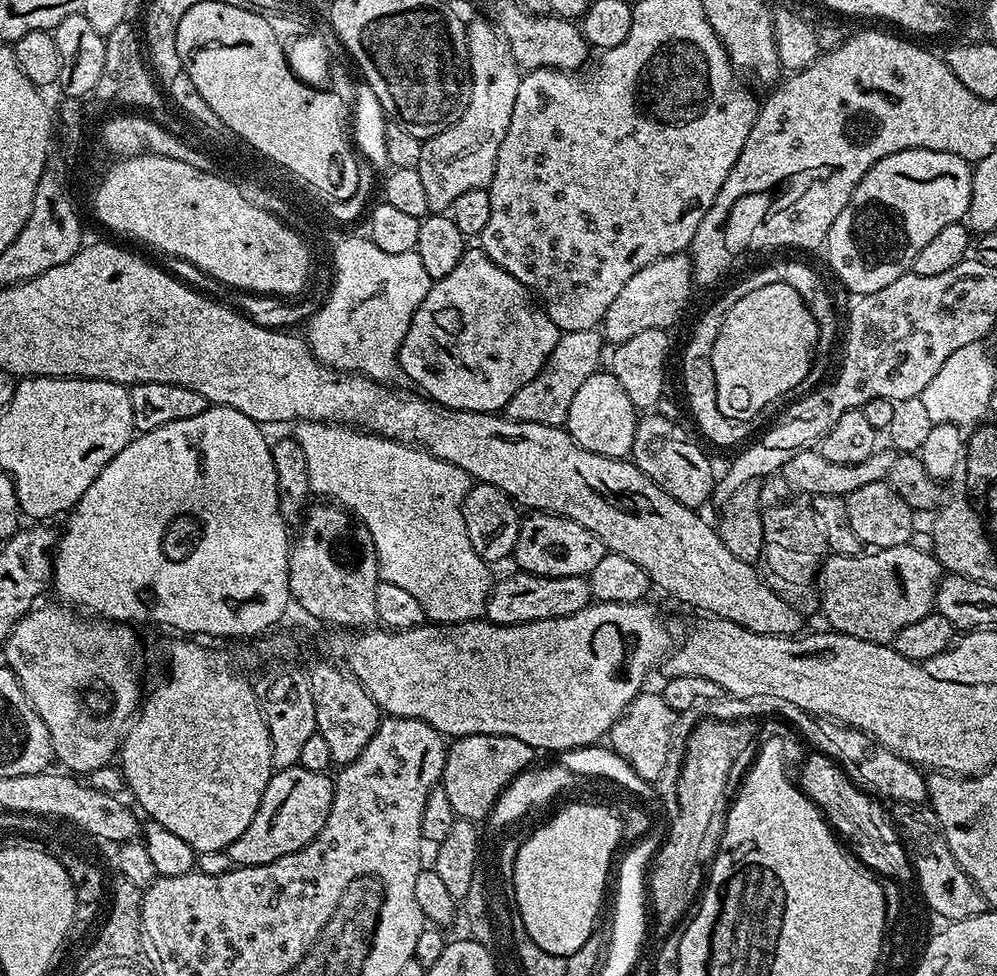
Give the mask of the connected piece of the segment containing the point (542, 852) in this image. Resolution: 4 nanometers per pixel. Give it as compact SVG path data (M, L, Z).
M579 802L571 803L566 805L553 820L546 821L524 845L521 846L520 844L515 849L516 860L513 866L513 884L516 891L517 906L521 912L521 922L526 926L526 934L530 934L530 938L535 944L542 946L542 950L565 958L571 958L575 954L575 951L594 933L598 917L600 916L598 915L600 903L604 900L604 883L608 880L608 867L612 864L612 855L615 854L616 847L619 846L620 842L622 843L622 820L620 816L619 819L611 812L611 807Z

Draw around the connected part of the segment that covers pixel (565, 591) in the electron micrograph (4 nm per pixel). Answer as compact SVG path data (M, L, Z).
M519 570L513 573L513 576L508 576L505 580L497 579L493 583L492 592L488 595L486 616L493 624L529 624L535 620L562 618L570 614L578 614L578 610L593 603L592 591L587 579L583 576L535 576Z

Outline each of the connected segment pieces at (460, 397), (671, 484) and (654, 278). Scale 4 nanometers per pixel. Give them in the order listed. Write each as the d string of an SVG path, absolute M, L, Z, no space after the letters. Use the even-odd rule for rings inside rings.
M473 246L462 254L458 266L454 266L446 278L435 281L426 298L422 298L410 322L410 330L406 330L400 343L398 368L414 383L420 384L416 385L419 391L441 408L496 414L507 409L516 391L542 370L561 335L560 328L554 326L543 307L530 295L527 286L506 274L506 270L495 264L483 248Z
M644 414L636 421L634 430L634 446L630 453L630 459L646 478L650 478L670 498L682 502L682 506L703 509L704 503L712 500L714 487L714 472L712 476L712 464L708 456L675 424L664 416L652 416L656 414Z
M687 255L667 256L658 262L650 262L650 266L642 266L642 270L638 270L622 290L618 290L618 298L614 298L610 310L606 310L602 321L605 341L615 346L626 342L626 338L634 338L634 334L642 330L671 329L671 324L679 322L692 296L692 288L692 262Z

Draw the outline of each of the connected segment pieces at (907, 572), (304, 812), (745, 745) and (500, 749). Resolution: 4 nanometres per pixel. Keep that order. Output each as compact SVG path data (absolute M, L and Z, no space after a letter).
M909 542L902 546L861 551L858 556L829 555L821 563L818 573L820 612L828 619L827 627L834 632L845 632L866 642L891 645L898 630L906 630L918 618L926 618L936 602L936 588L942 579L942 569L931 551L915 548Z
M299 766L273 771L270 782L262 794L262 802L246 830L226 850L233 865L265 864L274 862L286 854L294 854L305 848L326 826L330 806L334 798L334 780L328 772L315 772Z
M705 719L693 729L689 740L685 742L684 761L680 770L680 820L676 820L676 832L672 832L672 840L680 836L680 828L696 828L696 836L692 840L704 840L704 844L696 844L696 848L684 848L680 852L680 844L668 844L668 848L660 848L664 856L656 853L650 868L650 876L676 876L680 884L684 880L692 880L692 888L684 892L690 903L684 904L686 914L693 911L698 897L703 893L710 871L709 865L716 857L716 849L720 847L720 835L724 833L728 809L754 759L752 748L751 719L716 720Z
M474 734L457 736L448 744L442 787L457 817L473 822L487 821L499 795L517 775L533 767L534 750L522 738Z

